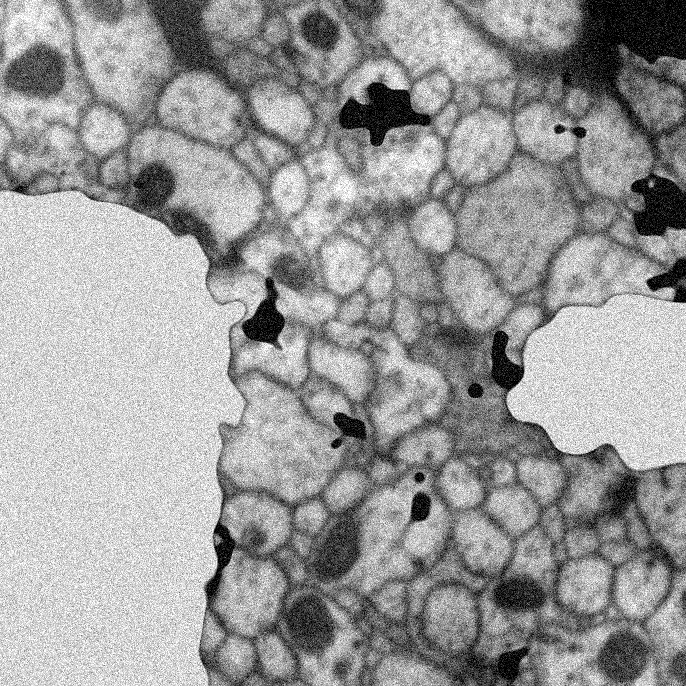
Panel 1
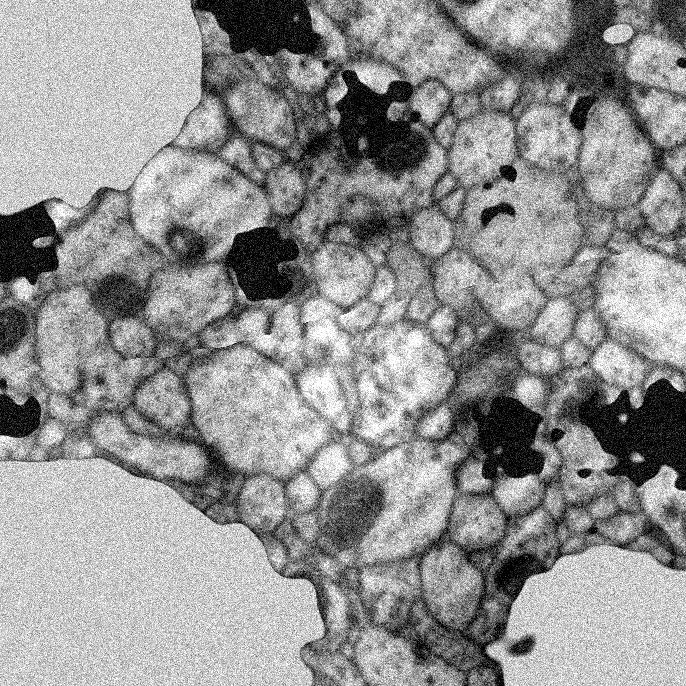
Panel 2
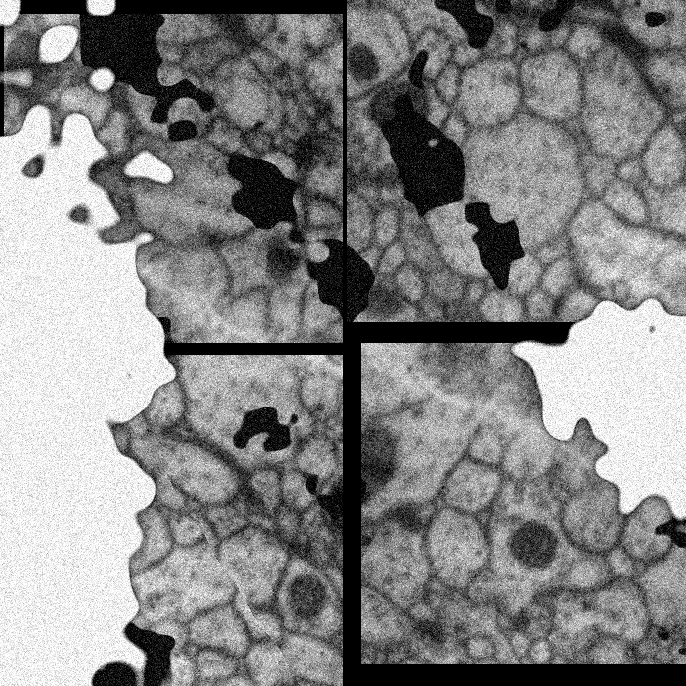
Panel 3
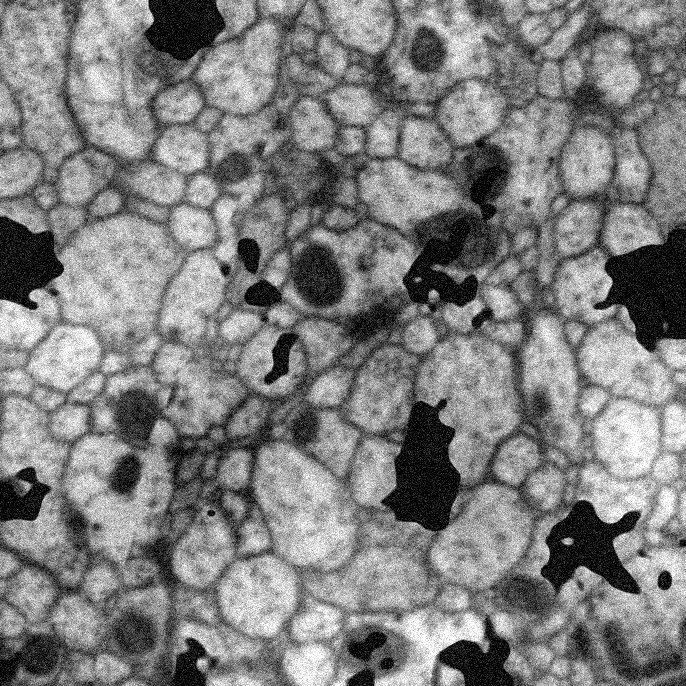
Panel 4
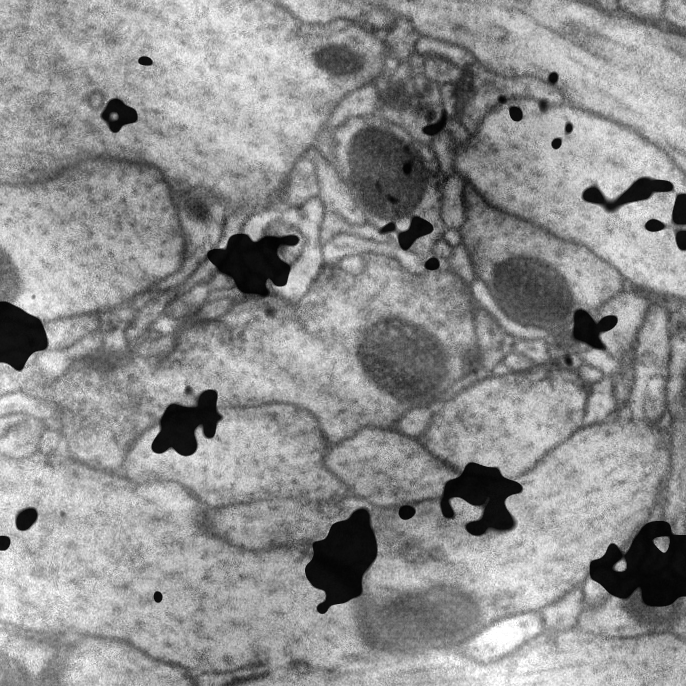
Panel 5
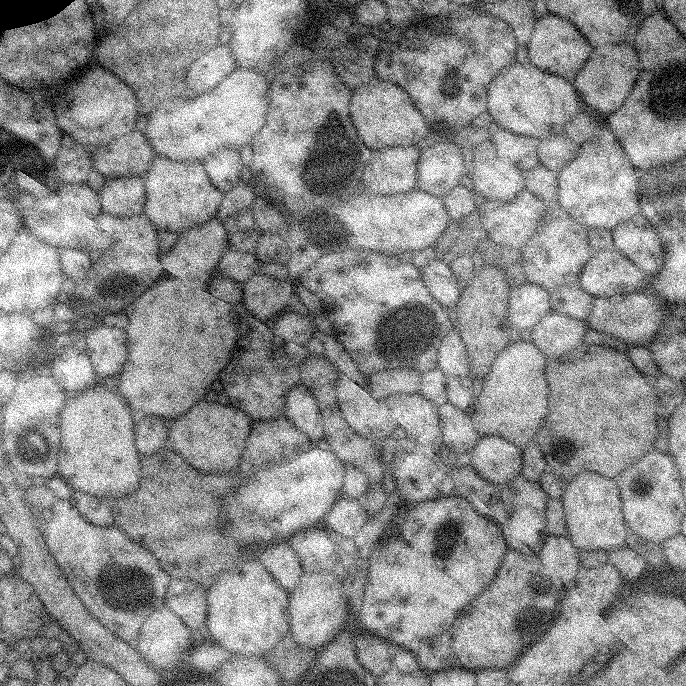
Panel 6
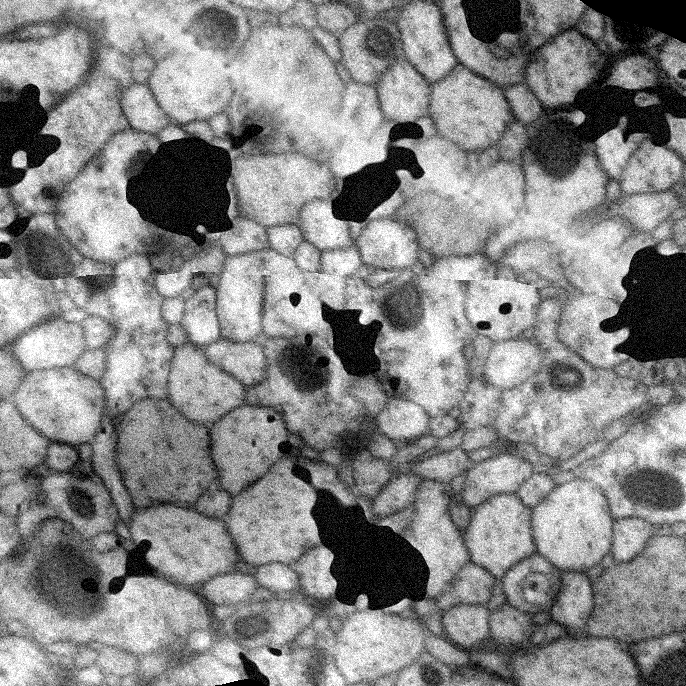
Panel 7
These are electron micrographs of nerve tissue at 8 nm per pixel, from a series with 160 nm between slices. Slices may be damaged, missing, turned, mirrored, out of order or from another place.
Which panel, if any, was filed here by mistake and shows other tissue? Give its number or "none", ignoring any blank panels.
5

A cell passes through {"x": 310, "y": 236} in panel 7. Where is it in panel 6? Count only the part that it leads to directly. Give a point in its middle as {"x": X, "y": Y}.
{"x": 452, "y": 358}

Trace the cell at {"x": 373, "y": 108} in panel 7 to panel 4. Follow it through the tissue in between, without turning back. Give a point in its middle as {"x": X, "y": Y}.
{"x": 202, "y": 191}

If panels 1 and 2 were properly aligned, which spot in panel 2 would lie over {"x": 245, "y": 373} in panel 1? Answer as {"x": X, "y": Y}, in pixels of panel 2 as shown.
{"x": 245, "y": 361}

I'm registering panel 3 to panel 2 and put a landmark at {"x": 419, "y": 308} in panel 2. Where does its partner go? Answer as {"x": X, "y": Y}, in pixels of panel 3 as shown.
{"x": 382, "y": 268}

